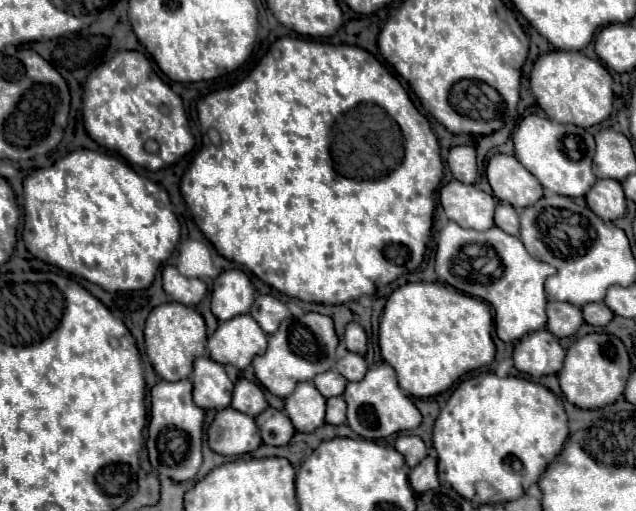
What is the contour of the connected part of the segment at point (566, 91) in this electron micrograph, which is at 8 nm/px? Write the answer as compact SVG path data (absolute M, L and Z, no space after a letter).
M554 50L542 54L530 72L530 90L538 106L554 122L590 128L604 122L612 112L612 76L602 62L584 56L582 52Z

